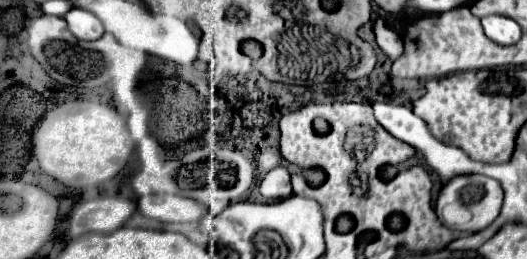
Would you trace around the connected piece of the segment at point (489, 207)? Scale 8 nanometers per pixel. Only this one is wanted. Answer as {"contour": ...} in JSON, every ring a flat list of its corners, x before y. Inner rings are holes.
{"contour":[[459,175,441,187,435,201,435,211,445,227,475,233,489,227,497,219,501,205,503,205,503,189,495,179,485,175]]}

